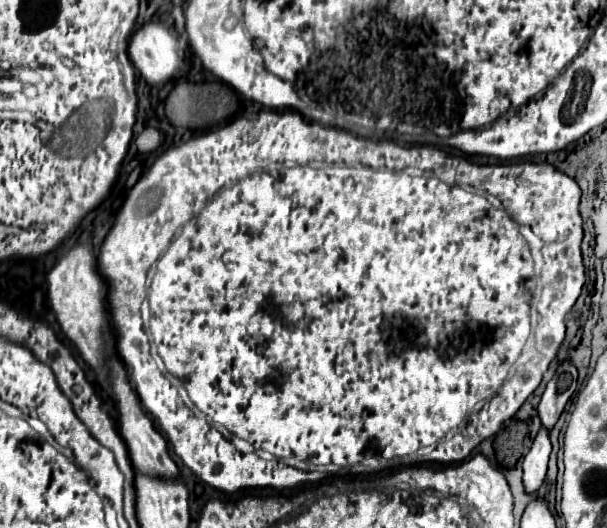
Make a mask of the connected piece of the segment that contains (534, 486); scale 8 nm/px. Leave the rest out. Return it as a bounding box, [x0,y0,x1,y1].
[522,428,550,494]

